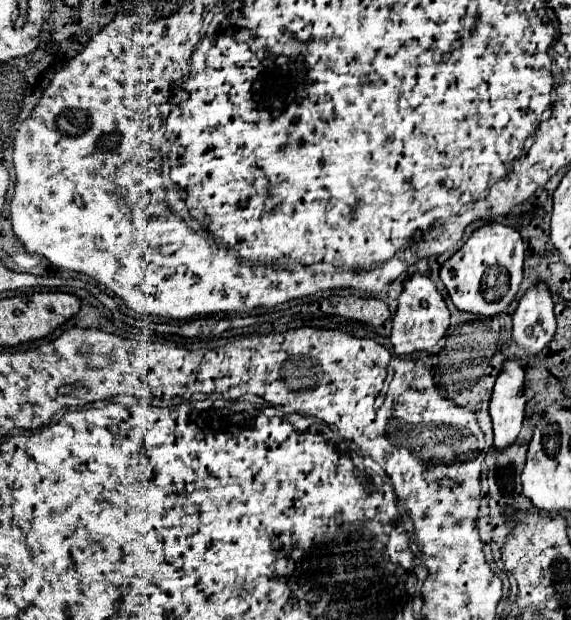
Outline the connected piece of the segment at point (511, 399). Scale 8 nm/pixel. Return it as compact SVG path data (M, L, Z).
M507 359L503 363L493 387L489 413L491 413L493 429L495 429L495 447L497 451L503 451L517 439L523 417L525 417L525 365L519 359Z

